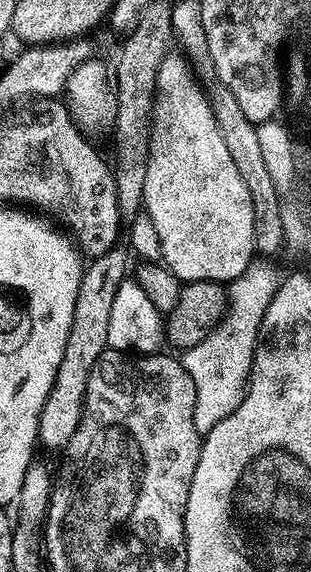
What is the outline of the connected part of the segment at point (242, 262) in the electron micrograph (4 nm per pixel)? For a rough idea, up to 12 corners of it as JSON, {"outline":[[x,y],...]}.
{"outline":[[188,59],[157,72],[143,209],[181,283],[257,253],[250,188]]}

